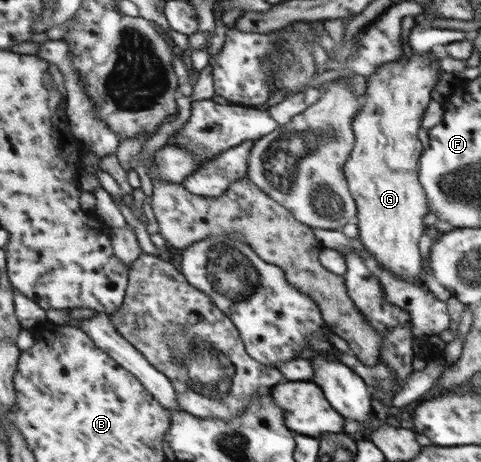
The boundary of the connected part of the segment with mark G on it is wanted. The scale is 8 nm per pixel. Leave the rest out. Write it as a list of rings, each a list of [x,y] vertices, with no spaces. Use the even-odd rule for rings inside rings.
[[[412,52],[411,57],[405,58],[401,56],[399,60],[391,60],[391,62],[385,62],[381,64],[371,76],[367,77],[367,92],[363,96],[362,106],[360,112],[352,123],[352,130],[354,133],[355,143],[349,160],[344,163],[343,173],[346,176],[347,184],[349,185],[349,191],[356,204],[357,218],[358,218],[358,238],[365,250],[375,256],[375,260],[385,266],[385,270],[389,270],[391,274],[395,276],[401,276],[401,278],[417,278],[423,270],[423,260],[421,260],[421,249],[419,249],[421,236],[423,236],[423,218],[427,214],[427,195],[425,195],[425,189],[422,187],[421,180],[417,180],[417,164],[421,164],[419,158],[421,157],[421,142],[417,138],[417,130],[419,130],[419,124],[421,124],[421,116],[425,114],[426,107],[431,101],[431,89],[435,87],[437,79],[439,79],[439,60],[437,56],[429,52],[429,54],[415,54]]]

